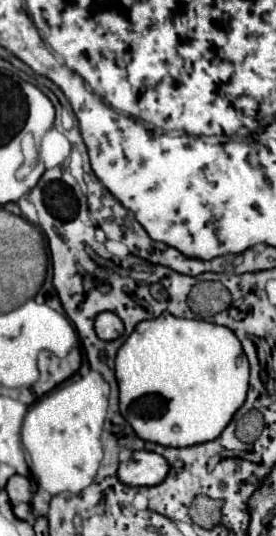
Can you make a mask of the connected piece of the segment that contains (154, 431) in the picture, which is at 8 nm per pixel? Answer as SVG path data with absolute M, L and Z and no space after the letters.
M163 313L157 319L141 321L121 345L115 359L115 375L119 383L119 411L139 439L163 447L191 447L217 439L233 419L235 411L245 403L249 361L241 341L231 329L201 319L181 319Z

